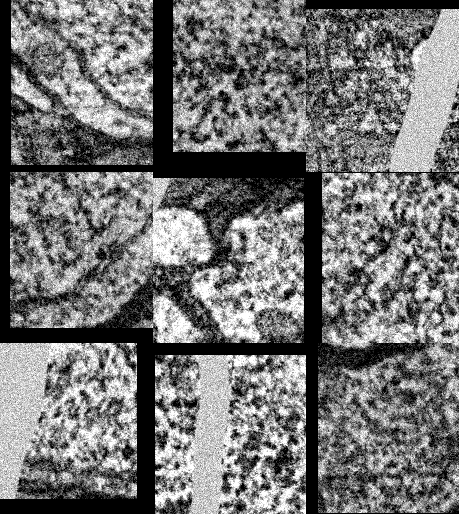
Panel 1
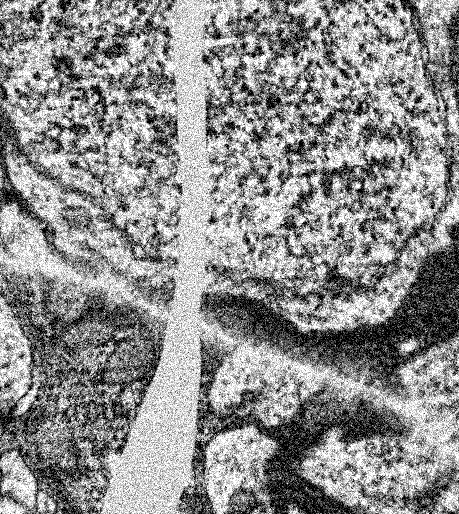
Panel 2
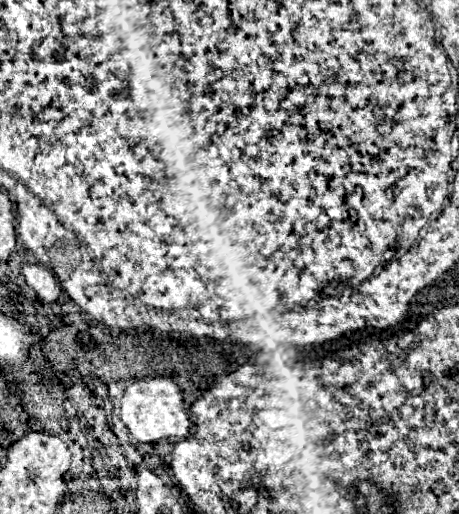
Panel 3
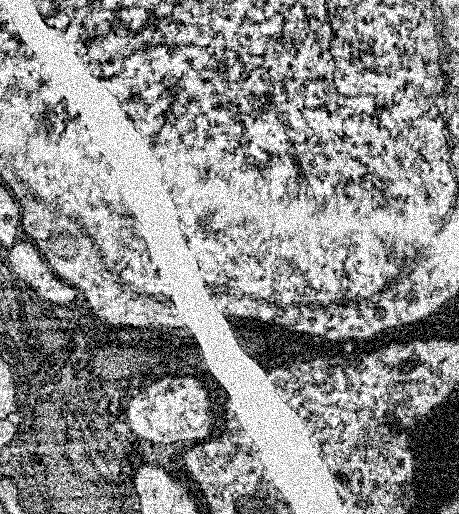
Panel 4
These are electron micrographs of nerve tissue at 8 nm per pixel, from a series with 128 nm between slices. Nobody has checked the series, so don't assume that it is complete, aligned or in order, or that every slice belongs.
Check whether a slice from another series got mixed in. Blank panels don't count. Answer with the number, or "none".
none

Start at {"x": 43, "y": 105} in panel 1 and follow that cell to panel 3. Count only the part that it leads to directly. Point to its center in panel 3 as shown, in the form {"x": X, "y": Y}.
{"x": 43, "y": 282}

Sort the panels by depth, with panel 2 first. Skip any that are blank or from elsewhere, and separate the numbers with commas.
2, 4, 1, 3

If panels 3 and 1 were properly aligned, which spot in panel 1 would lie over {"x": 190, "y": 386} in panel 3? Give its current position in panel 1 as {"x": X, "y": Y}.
{"x": 197, "y": 215}

